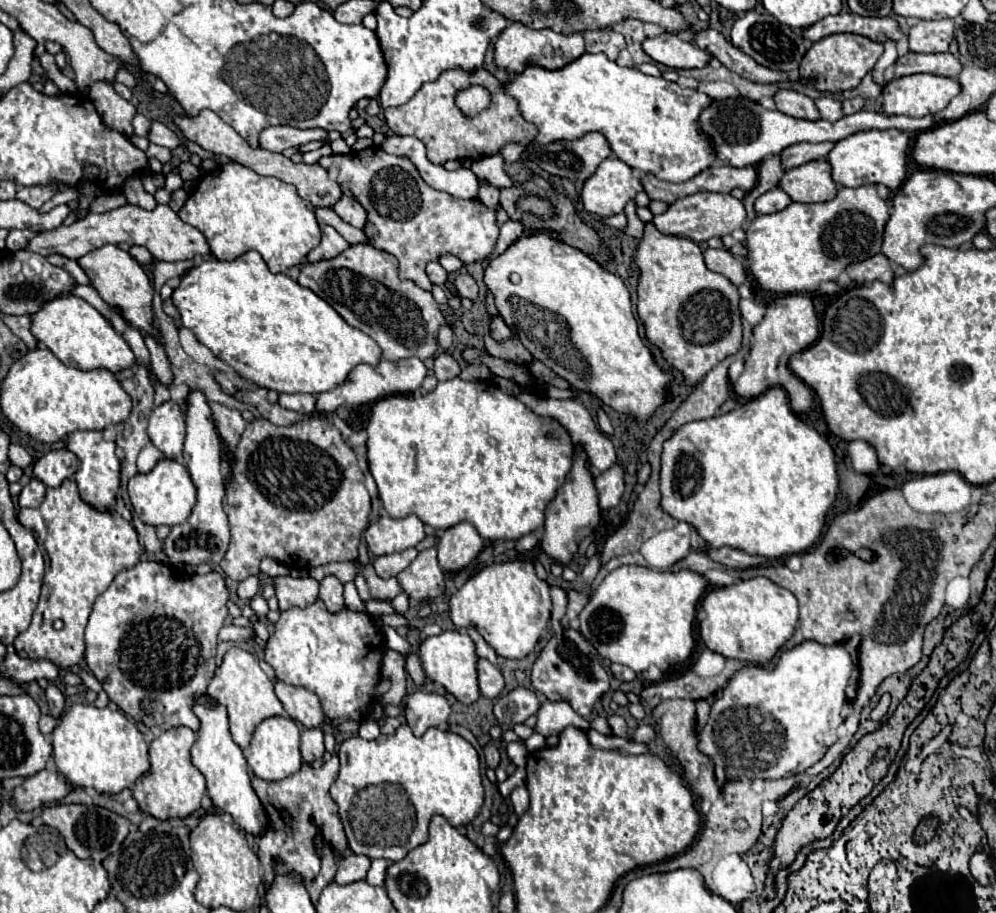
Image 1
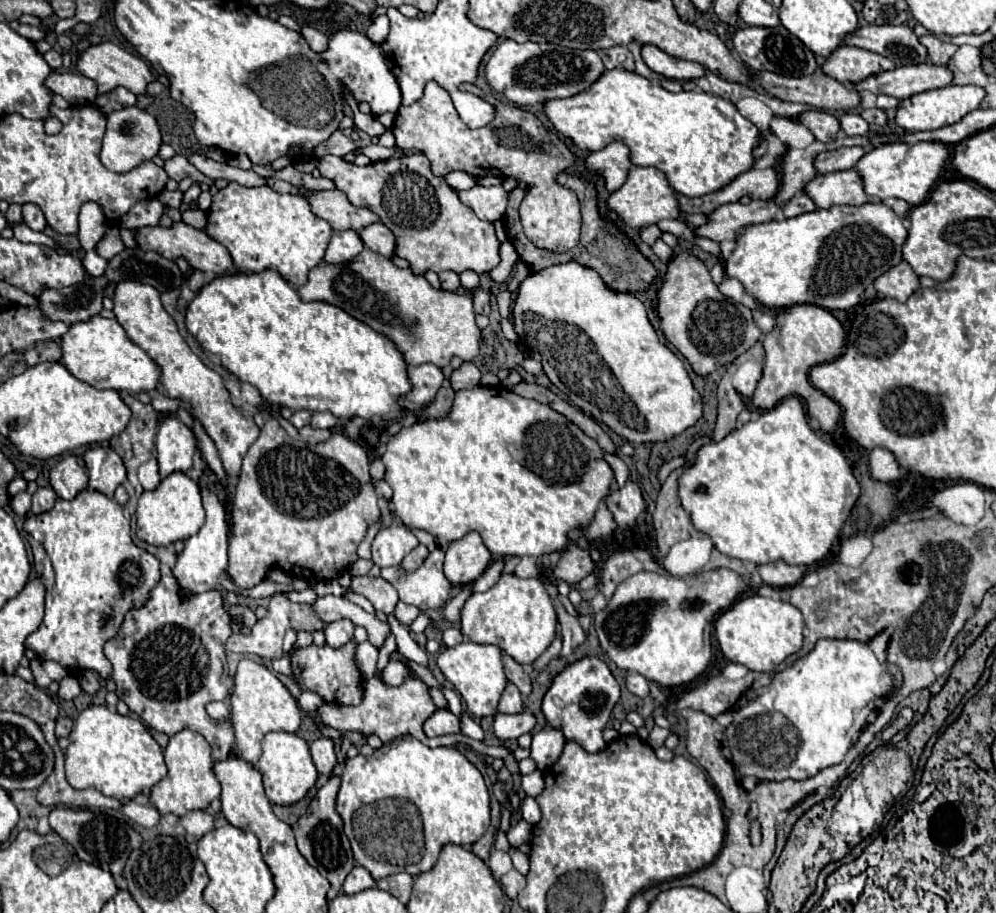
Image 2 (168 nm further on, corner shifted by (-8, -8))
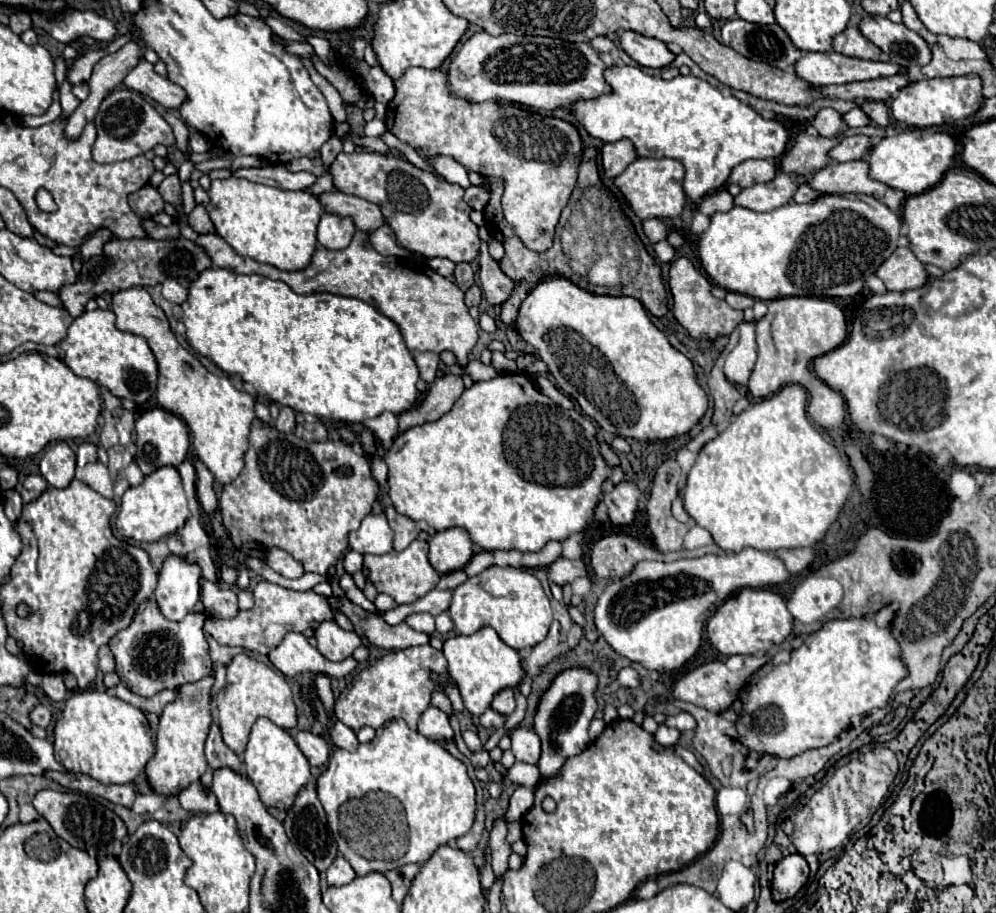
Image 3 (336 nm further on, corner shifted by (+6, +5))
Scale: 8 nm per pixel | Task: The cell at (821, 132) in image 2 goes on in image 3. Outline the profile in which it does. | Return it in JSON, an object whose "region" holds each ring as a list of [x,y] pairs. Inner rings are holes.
{"region":[[[824,108],[818,112],[818,116],[810,122],[822,136],[826,138],[836,138],[842,128],[844,128],[844,120],[842,120],[842,114],[838,114],[836,110],[832,108]]]}

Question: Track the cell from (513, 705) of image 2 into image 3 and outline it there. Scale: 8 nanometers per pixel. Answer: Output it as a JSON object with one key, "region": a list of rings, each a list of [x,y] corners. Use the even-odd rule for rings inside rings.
{"region":[[[510,688],[502,690],[496,694],[496,698],[492,700],[492,710],[496,710],[498,714],[504,714],[504,716],[510,716],[516,708],[516,702],[514,702],[514,692]]]}

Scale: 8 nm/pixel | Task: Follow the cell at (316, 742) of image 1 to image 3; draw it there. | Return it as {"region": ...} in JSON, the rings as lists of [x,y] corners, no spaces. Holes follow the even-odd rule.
{"region":[[[298,732],[294,740],[312,766],[324,766],[328,762],[330,746],[322,736],[316,736],[312,732]]]}

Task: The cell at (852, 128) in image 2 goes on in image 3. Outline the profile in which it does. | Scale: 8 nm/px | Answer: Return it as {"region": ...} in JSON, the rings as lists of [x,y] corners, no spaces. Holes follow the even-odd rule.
{"region":[[[856,106],[848,114],[844,114],[844,122],[848,126],[852,126],[852,128],[860,128],[860,126],[868,126],[870,124],[870,118]]]}

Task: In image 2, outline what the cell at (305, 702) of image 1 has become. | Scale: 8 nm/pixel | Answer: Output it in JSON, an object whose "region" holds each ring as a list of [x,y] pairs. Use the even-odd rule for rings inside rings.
{"region":[[[410,675],[402,687],[386,687],[378,677],[372,677],[364,683],[364,699],[362,699],[362,705],[358,707],[340,707],[340,705],[332,705],[332,703],[322,703],[318,709],[316,709],[316,715],[310,717],[310,721],[314,725],[326,725],[326,727],[332,727],[332,729],[338,729],[338,731],[362,731],[364,735],[370,735],[370,733],[376,733],[382,743],[390,743],[394,741],[396,737],[402,737],[402,735],[412,735],[424,743],[428,743],[430,747],[436,748],[439,746],[456,746],[457,743],[465,744],[468,747],[472,747],[474,751],[478,753],[484,753],[484,755],[492,755],[492,757],[506,757],[510,755],[510,749],[506,745],[498,745],[498,747],[486,747],[484,743],[473,740],[466,737],[461,732],[457,734],[448,734],[444,736],[438,736],[434,738],[428,738],[422,731],[422,723],[436,711],[436,705],[432,703],[430,695],[428,695],[428,687],[424,681],[416,679],[414,675]]]}

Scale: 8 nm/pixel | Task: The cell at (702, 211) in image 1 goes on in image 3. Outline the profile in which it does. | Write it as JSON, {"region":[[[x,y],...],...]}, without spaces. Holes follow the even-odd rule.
{"region":[[[782,172],[766,184],[754,184],[744,188],[736,198],[736,206],[750,208],[754,212],[768,212],[792,202],[792,194],[798,190],[798,174]]]}

